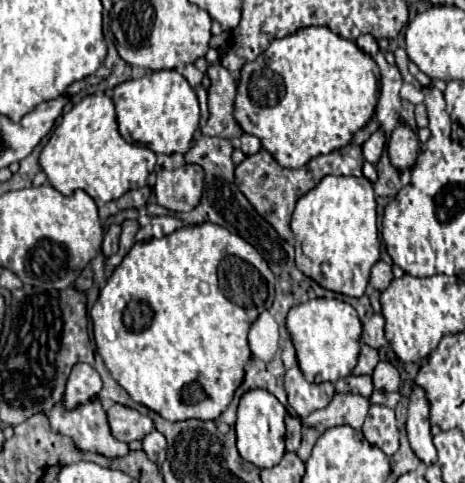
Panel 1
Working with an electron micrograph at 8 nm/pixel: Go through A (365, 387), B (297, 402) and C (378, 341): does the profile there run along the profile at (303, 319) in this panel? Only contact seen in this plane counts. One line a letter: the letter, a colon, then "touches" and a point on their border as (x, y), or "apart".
A: touches (342, 377)
B: touches (308, 381)
C: touches (360, 332)

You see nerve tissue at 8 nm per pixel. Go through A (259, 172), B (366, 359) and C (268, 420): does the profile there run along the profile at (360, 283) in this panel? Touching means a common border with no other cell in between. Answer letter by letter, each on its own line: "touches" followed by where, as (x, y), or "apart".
A: touches (308, 191)
B: apart
C: apart

